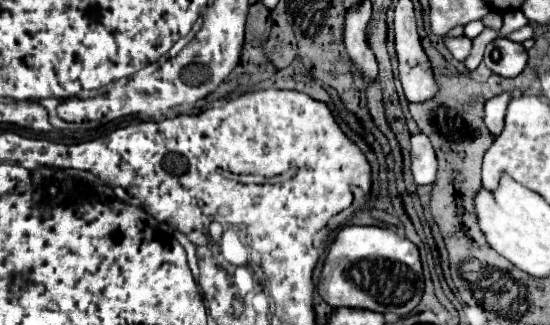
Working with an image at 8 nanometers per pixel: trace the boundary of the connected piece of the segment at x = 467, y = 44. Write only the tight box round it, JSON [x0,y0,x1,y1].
[444,36,472,62]

